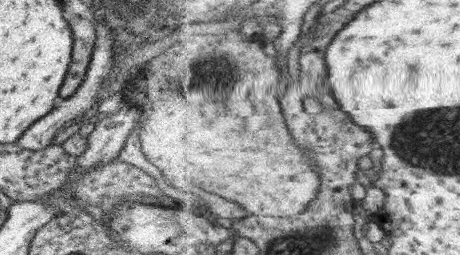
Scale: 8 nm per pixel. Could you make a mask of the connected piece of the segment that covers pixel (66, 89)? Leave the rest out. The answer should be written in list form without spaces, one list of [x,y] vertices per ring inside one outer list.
[[[74,16],[66,23],[72,34],[72,51],[66,75],[57,93],[63,98],[69,98],[84,79],[96,39],[94,23],[88,16]]]

